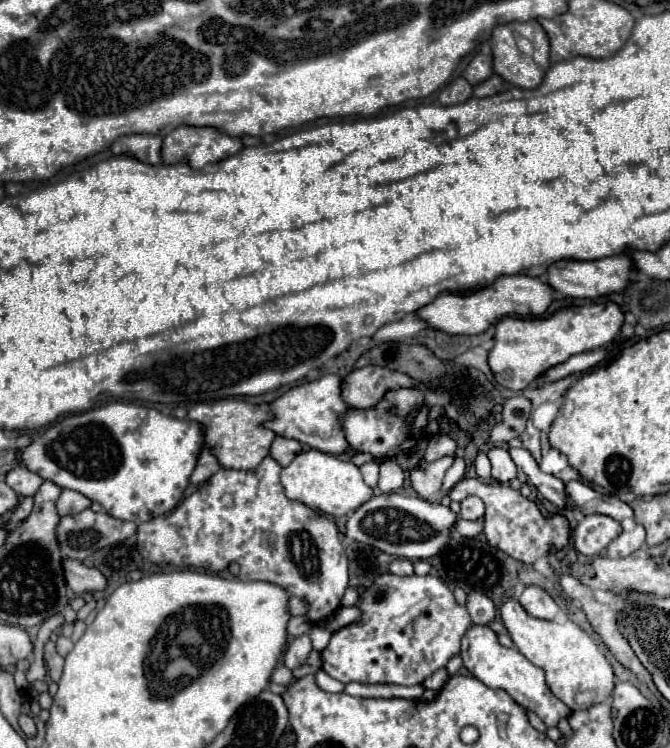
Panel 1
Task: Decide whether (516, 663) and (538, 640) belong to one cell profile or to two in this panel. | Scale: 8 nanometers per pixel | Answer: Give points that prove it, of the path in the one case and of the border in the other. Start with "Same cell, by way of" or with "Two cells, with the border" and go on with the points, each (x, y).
Two cells, with the border (514, 647), (534, 666), (544, 670), (546, 686), (571, 711)

